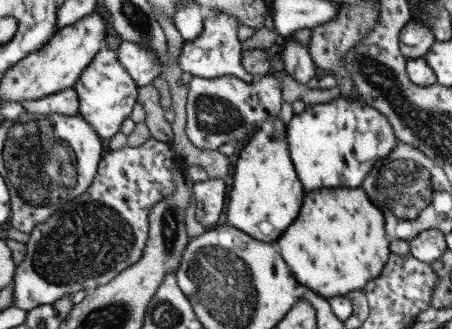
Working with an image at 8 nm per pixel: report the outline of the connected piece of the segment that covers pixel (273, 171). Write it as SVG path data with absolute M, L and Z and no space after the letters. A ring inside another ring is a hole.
M280 117L270 118L262 122L258 131L245 141L238 153L228 201L227 225L264 243L276 243L298 217L305 198L306 191L302 188L288 151L286 129L287 125Z

